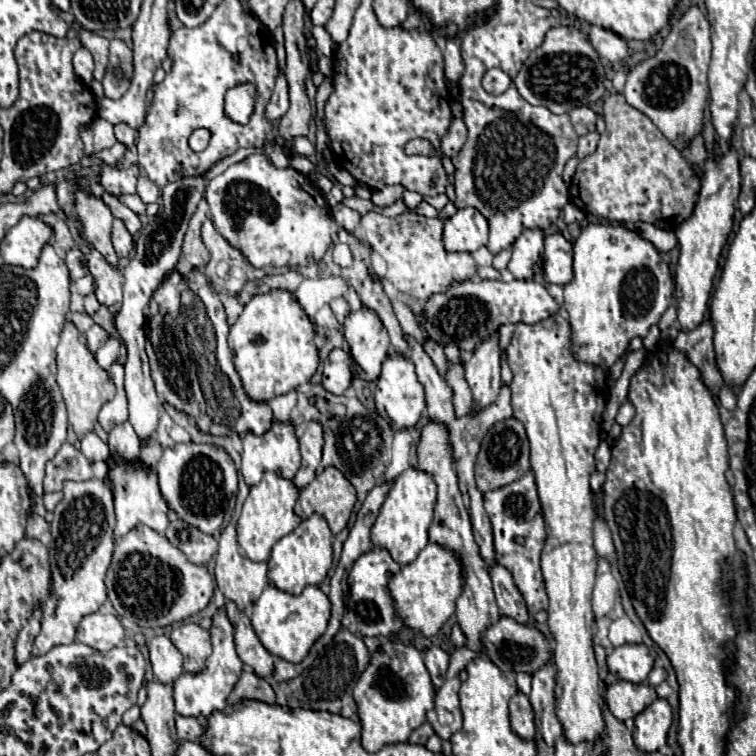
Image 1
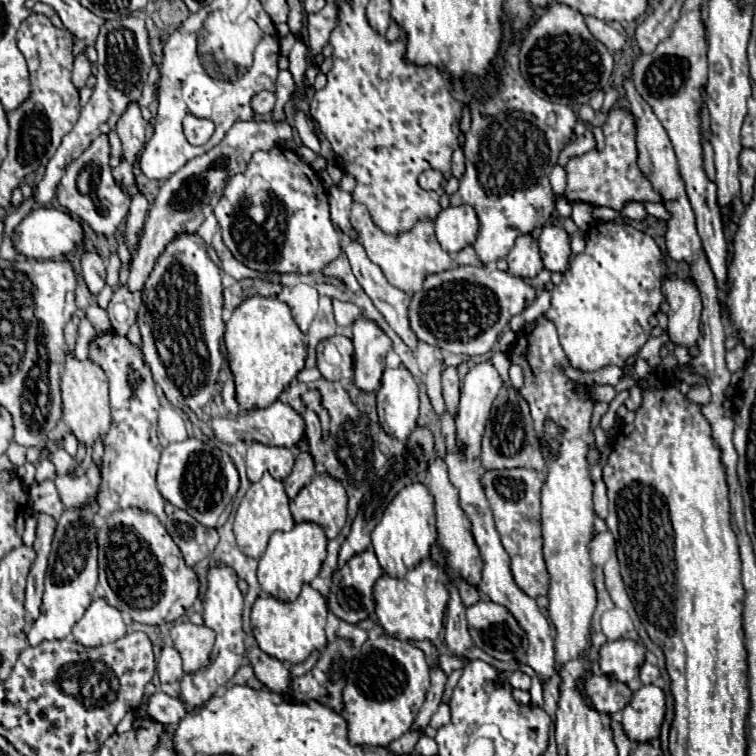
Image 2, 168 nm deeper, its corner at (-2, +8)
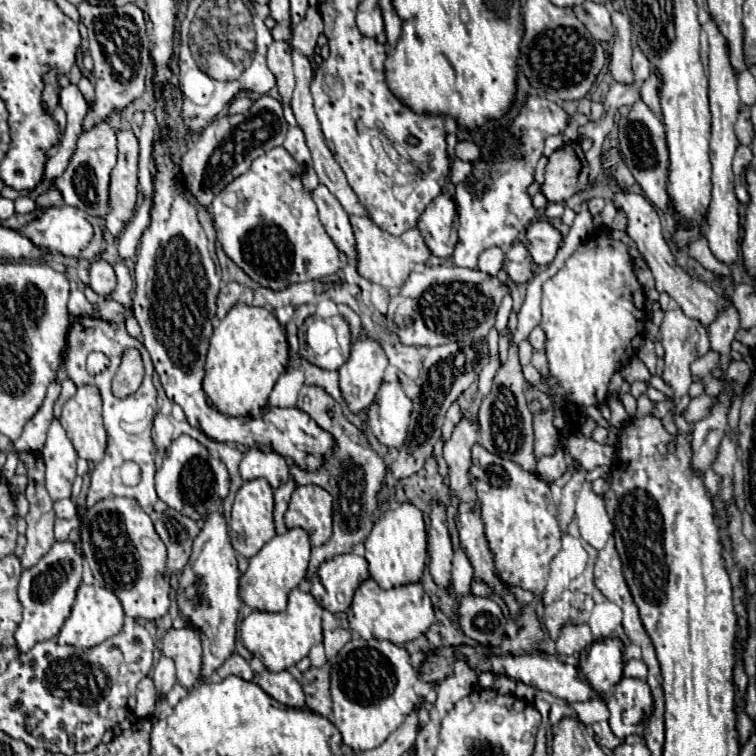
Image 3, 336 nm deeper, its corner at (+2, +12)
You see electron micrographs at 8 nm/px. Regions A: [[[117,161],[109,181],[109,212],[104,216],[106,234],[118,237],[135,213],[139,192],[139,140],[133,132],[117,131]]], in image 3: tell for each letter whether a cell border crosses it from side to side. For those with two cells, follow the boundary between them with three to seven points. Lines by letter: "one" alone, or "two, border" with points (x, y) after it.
A: one

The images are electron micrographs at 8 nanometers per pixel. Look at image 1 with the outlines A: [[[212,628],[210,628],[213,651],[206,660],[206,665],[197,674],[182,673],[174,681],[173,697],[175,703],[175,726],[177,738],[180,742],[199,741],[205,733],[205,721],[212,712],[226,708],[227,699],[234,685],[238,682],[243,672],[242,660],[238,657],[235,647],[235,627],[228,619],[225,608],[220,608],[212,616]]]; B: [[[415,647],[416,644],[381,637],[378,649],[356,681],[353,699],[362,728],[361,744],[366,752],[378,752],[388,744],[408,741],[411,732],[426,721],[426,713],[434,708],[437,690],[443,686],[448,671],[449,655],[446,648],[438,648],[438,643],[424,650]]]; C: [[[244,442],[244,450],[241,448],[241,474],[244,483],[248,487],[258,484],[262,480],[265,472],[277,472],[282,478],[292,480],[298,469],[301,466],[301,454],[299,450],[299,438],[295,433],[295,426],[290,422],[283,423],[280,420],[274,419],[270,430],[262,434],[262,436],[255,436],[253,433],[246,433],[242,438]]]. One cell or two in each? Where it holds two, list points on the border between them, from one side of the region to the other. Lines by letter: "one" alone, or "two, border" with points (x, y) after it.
A: two, border (176, 713), (195, 717), (203, 724)
B: two, border (423, 650), (423, 663), (436, 691)
C: one

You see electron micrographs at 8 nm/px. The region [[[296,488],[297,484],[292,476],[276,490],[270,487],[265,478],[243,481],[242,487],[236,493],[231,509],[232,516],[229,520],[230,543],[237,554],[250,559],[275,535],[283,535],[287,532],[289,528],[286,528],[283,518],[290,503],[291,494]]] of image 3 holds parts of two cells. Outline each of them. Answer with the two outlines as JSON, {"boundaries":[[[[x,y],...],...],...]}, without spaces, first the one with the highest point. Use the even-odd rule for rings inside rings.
{"boundaries":[[[[293,477],[281,484],[278,489],[273,490],[273,498],[274,498],[274,525],[276,535],[283,535],[289,528],[286,528],[284,523],[284,514],[286,513],[286,509],[288,508],[288,503],[290,503],[291,494],[294,493],[294,490],[297,488],[297,484],[295,484]]],[[[265,478],[243,481],[242,487],[236,493],[229,520],[230,543],[237,554],[250,559],[264,547],[266,542],[274,538],[276,532],[273,510],[273,489]]]]}

